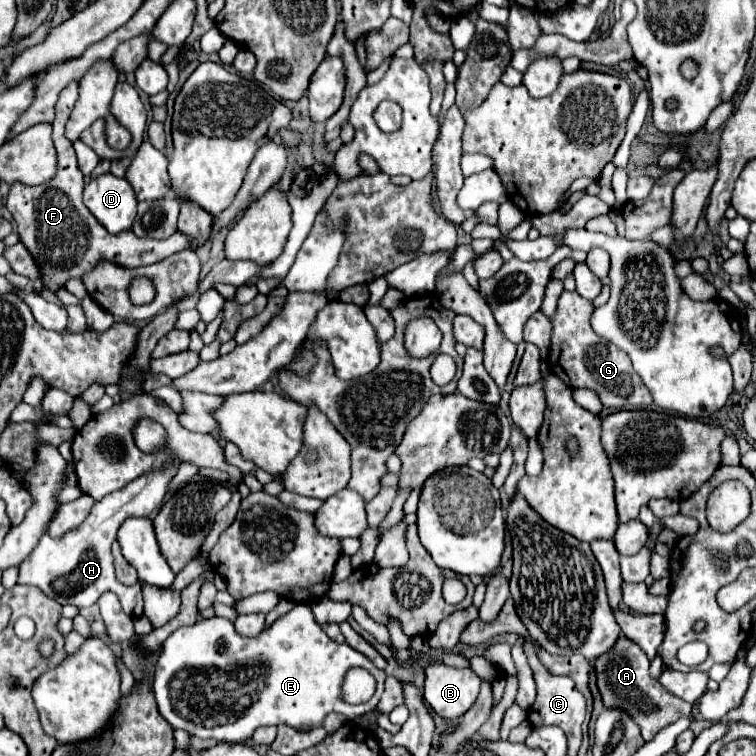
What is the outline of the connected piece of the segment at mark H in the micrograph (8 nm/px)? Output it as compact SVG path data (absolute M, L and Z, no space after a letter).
M167 469L165 473L143 475L137 481L129 483L125 489L113 491L103 499L95 501L85 523L73 529L73 533L67 533L57 541L53 541L49 533L41 537L39 545L19 567L19 583L35 585L45 595L53 597L59 605L75 605L75 607L89 607L101 597L103 591L113 591L119 597L123 611L129 617L133 619L141 617L143 615L141 587L139 583L127 587L115 579L111 543L115 541L117 529L127 517L149 517L161 507L163 497L167 493L167 485L173 479L173 475L175 475L175 469Z

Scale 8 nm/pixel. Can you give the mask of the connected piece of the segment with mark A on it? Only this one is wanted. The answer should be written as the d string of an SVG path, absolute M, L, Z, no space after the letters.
M619 637L613 651L605 653L605 657L599 657L595 661L595 673L597 673L597 687L601 691L605 707L619 707L627 713L633 713L633 719L639 723L643 739L651 741L663 727L675 723L681 717L691 717L691 705L685 701L677 701L677 697L669 697L659 681L653 681L649 677L649 659L647 655L629 641L627 637Z

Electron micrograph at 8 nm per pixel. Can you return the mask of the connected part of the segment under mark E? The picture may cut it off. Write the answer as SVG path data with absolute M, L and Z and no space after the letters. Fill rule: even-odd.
M301 603L295 605L295 609L289 611L287 615L279 617L267 631L251 639L237 635L233 623L223 617L201 619L195 625L181 627L165 639L153 677L153 689L155 689L159 713L173 729L183 729L199 739L215 739L229 743L243 743L253 735L253 729L261 725L287 723L291 727L305 727L305 729L321 727L325 715L331 711L355 719L377 707L379 697L383 693L383 683L385 683L385 673L381 669L377 669L363 653L355 651L353 647L331 641L323 633L323 629L315 623L309 605L301 605ZM349 667L363 667L375 677L377 691L367 703L345 705L341 701L341 683Z

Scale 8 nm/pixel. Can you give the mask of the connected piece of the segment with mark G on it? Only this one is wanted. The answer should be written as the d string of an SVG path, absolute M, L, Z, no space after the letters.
M563 291L557 303L557 311L551 317L553 333L549 347L549 369L561 377L571 389L591 389L599 395L601 403L611 409L647 409L653 399L645 389L641 377L631 367L629 357L617 349L613 343L597 337L589 325L589 317L593 313L591 301L583 299L579 293Z

